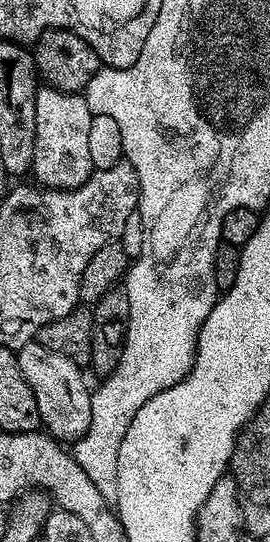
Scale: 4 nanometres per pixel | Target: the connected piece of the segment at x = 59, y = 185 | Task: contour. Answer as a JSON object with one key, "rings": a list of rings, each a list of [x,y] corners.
{"rings":[[[49,85],[39,86],[36,93],[36,149],[32,175],[41,186],[56,191],[72,191],[83,187],[94,174],[88,149],[88,128],[92,112],[81,94],[58,91]]]}

